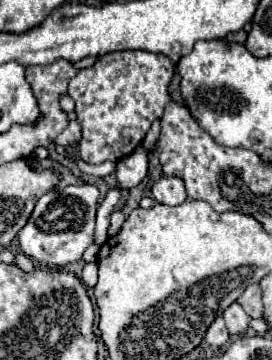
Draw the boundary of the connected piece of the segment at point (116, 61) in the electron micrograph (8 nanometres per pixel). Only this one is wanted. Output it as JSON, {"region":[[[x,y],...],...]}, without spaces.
{"region":[[[116,51],[102,55],[92,67],[82,69],[68,83],[68,95],[76,101],[76,121],[82,129],[80,157],[90,165],[100,165],[104,161],[120,161],[136,151],[136,147],[146,137],[148,129],[156,119],[162,117],[164,107],[172,101],[168,85],[174,77],[172,61],[162,53],[148,51]]]}

